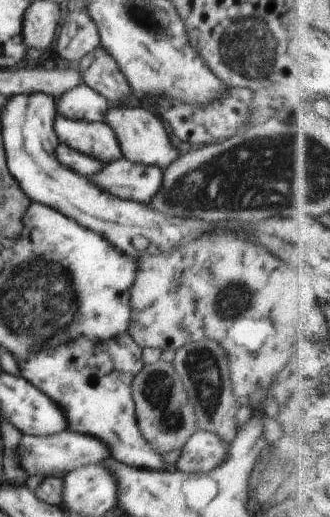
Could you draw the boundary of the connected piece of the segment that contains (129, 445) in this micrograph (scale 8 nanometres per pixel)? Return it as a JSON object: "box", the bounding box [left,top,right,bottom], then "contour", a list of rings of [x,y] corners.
{"box":[17,332,167,469],"contour":[[[128,332],[107,341],[78,336],[78,340],[70,340],[68,344],[60,344],[58,348],[52,348],[49,345],[46,346],[46,352],[34,351],[25,361],[17,361],[17,365],[20,375],[39,388],[45,395],[48,395],[62,408],[62,412],[66,412],[69,431],[83,435],[90,434],[90,436],[102,440],[108,447],[112,458],[129,464],[131,467],[166,469],[167,465],[162,461],[161,454],[157,453],[144,440],[137,425],[131,384],[144,364],[142,362],[142,349]]]}

